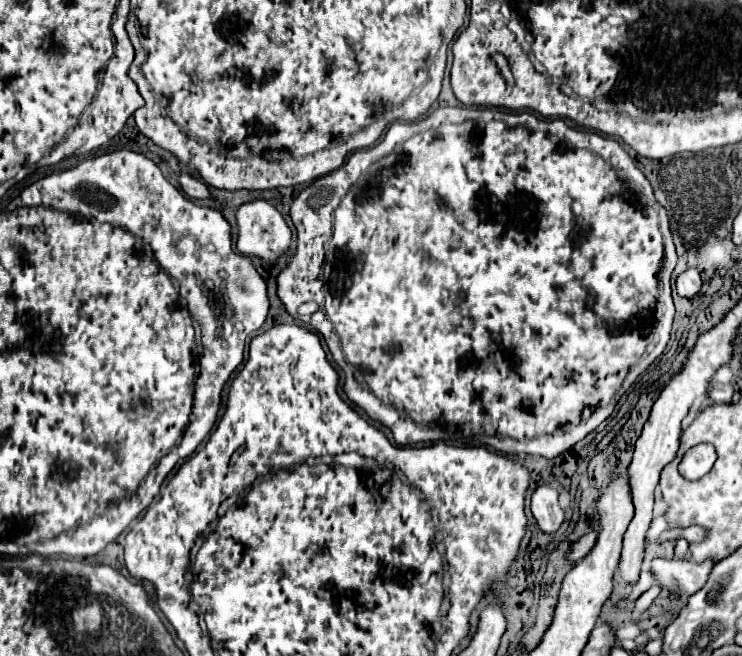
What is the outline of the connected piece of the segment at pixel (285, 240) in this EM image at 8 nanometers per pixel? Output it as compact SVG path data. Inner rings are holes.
M264 199L240 205L236 209L236 225L236 247L244 255L274 261L290 247L290 227L286 225L284 217Z

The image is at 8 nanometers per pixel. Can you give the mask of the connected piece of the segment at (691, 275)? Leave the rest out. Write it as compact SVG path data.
M686 269L676 277L676 291L682 297L694 297L700 291L700 285L702 285L702 279L696 269Z

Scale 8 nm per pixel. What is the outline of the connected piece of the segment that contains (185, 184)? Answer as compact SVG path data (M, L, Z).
M178 173L178 183L182 187L182 191L188 195L188 197L194 197L194 199L206 199L210 193L208 193L208 187L200 181L200 179L194 179L190 173Z

